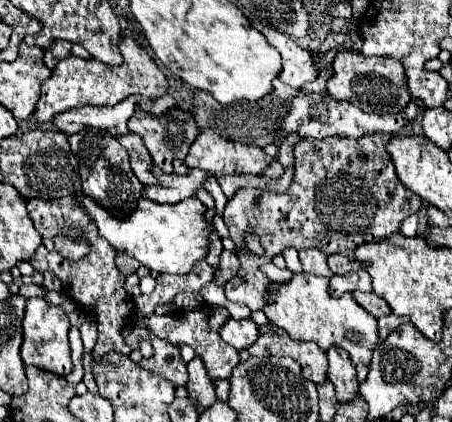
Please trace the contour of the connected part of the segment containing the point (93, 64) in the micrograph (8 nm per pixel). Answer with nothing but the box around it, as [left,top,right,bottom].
[35,37,167,121]

